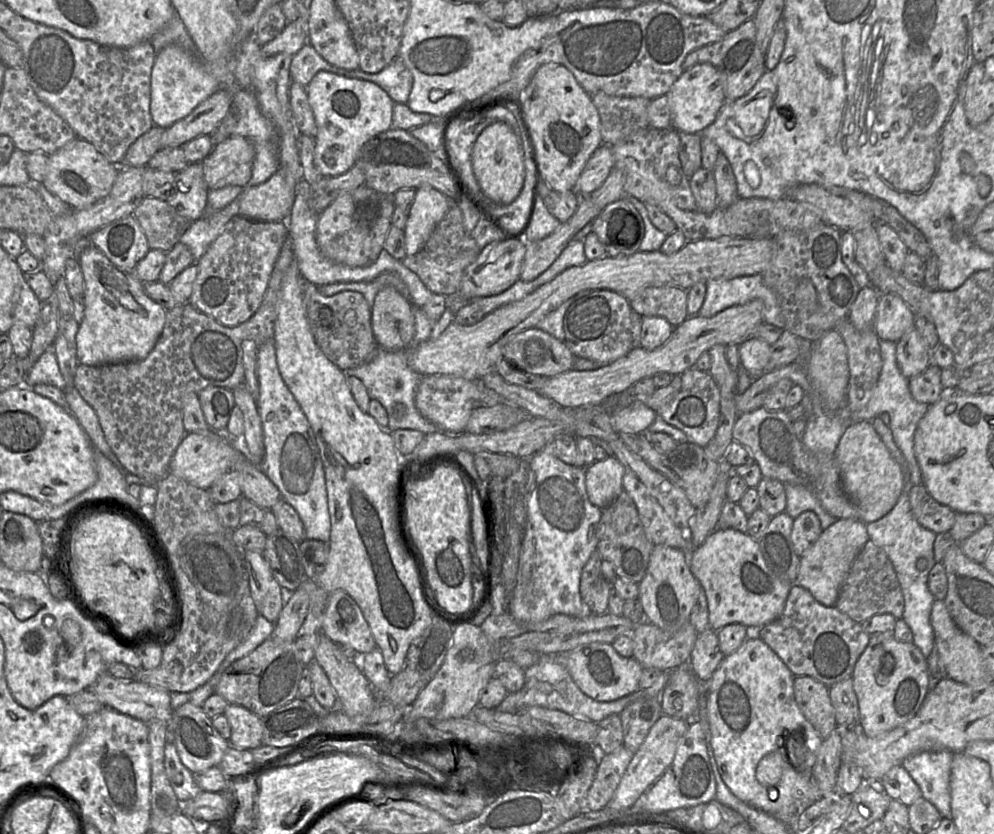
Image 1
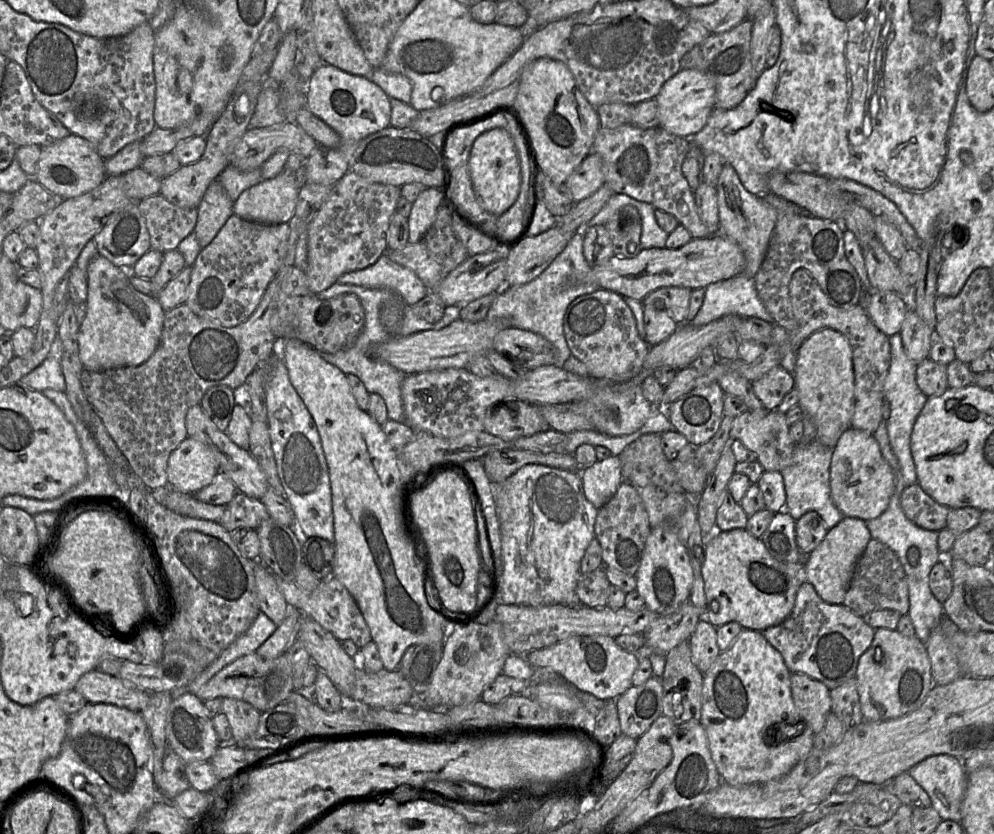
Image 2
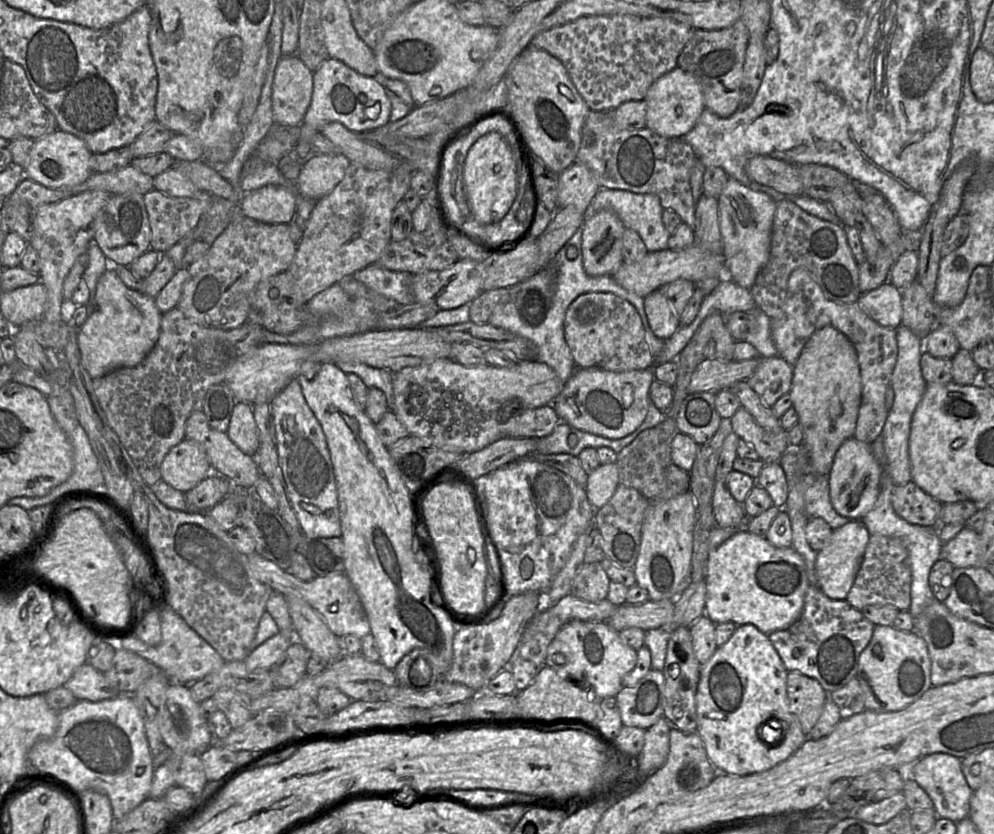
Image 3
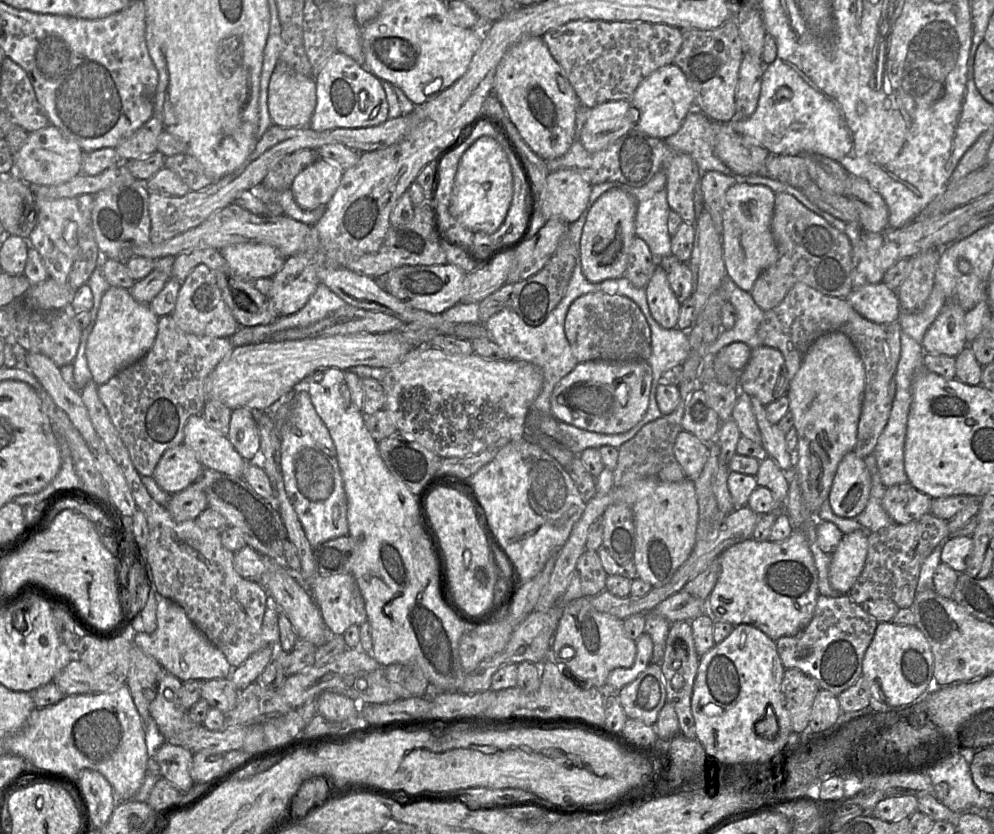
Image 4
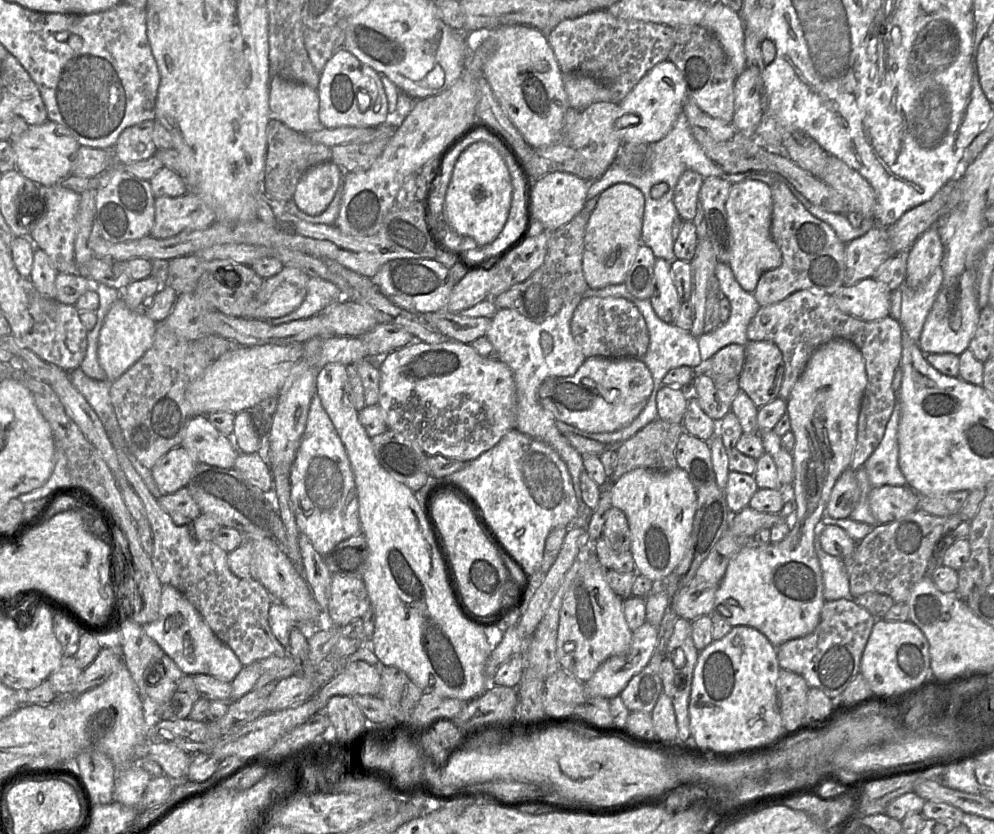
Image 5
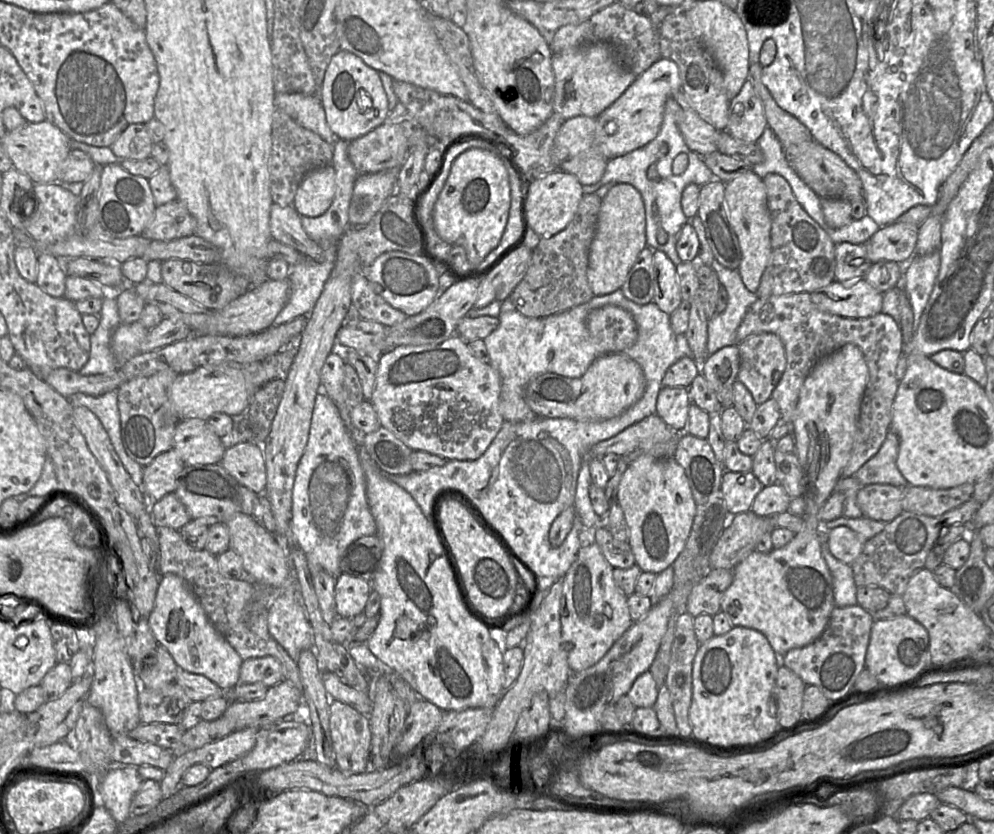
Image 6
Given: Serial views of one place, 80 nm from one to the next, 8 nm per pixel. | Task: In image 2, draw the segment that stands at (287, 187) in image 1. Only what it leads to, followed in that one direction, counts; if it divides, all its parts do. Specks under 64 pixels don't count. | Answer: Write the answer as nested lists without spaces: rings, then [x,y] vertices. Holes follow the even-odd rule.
[[[289,154],[285,168],[279,175],[263,180],[240,194],[234,202],[233,213],[245,220],[263,224],[288,223],[294,214],[298,199],[299,181],[296,171],[302,167],[306,159]]]

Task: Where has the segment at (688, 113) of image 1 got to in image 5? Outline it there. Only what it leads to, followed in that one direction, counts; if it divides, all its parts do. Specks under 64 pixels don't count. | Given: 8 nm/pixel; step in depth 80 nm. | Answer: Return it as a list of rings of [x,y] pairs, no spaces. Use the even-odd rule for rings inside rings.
[[[669,60],[656,64],[618,103],[621,111],[619,118],[626,114],[634,114],[640,118],[636,125],[617,128],[616,133],[621,143],[652,144],[661,140],[669,133],[678,116],[682,113],[686,97],[686,82],[677,67]]]

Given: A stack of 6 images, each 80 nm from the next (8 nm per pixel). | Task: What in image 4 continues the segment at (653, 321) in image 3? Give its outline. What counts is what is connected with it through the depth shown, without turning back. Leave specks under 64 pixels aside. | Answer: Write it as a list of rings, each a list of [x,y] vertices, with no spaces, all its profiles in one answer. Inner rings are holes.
[[[656,267],[645,287],[645,293],[649,310],[656,322],[665,329],[676,328],[681,304],[672,291],[667,273],[662,267]]]

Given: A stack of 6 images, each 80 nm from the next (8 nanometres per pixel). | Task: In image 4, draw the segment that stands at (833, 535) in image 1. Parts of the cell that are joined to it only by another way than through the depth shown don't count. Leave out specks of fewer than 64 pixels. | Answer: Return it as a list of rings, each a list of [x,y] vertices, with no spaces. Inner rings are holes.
[[[858,529],[844,534],[830,556],[828,580],[838,594],[848,594],[865,564],[868,532]]]

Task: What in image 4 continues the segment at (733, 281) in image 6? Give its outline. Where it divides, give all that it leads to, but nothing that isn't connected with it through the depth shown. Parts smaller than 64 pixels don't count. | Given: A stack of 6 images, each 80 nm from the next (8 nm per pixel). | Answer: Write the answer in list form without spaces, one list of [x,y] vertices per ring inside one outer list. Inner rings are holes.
[[[727,275],[720,289],[736,310],[736,322],[732,329],[722,329],[713,343],[703,341],[698,353],[704,360],[712,360],[722,348],[734,342],[743,342],[751,349],[764,346],[758,337],[758,327],[765,311],[754,302],[750,293],[741,290]]]

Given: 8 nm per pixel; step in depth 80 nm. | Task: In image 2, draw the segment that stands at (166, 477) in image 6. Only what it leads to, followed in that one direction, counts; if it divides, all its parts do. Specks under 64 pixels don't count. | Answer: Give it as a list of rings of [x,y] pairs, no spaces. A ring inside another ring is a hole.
[[[187,437],[169,456],[168,487],[194,494],[208,486],[219,471],[219,463],[212,450],[204,443]]]

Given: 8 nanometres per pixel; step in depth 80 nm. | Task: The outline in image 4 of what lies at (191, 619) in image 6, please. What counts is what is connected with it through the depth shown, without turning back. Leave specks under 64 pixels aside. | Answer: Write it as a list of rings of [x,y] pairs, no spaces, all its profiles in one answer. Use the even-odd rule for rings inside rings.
[[[159,597],[157,629],[148,634],[132,633],[132,643],[157,660],[161,667],[182,682],[230,678],[234,669],[223,652],[193,624],[184,609],[170,599]]]

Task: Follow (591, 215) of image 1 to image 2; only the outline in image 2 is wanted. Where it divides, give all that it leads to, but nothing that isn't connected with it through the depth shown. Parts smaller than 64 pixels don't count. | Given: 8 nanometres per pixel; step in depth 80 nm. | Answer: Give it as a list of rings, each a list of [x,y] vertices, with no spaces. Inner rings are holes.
[[[559,227],[533,237],[527,237],[513,249],[507,251],[506,285],[526,284],[538,277],[552,261],[565,249],[574,233],[563,233]]]

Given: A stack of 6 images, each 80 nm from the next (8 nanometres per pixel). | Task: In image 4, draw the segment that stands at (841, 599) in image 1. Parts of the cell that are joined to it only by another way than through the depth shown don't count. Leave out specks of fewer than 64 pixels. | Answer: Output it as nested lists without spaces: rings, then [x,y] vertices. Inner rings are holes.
[[[931,513],[907,524],[892,524],[876,532],[868,532],[868,549],[864,567],[848,592],[849,598],[861,605],[867,600],[890,600],[899,608],[910,608],[916,594],[919,571],[923,561],[949,537],[948,521]]]

